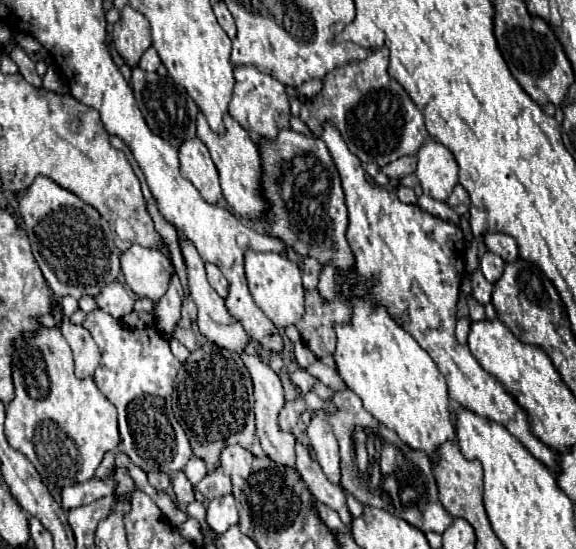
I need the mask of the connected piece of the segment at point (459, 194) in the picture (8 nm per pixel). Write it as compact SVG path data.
M457 184L447 204L449 204L449 206L451 206L459 216L463 216L463 214L469 210L469 206L471 206L471 200L469 200L467 190L465 190L461 184Z

